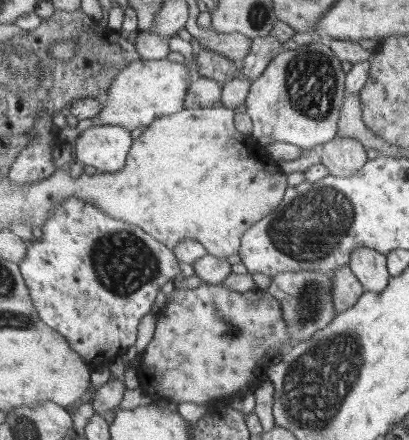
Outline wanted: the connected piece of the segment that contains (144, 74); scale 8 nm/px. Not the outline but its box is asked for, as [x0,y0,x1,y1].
[95,59,195,129]

